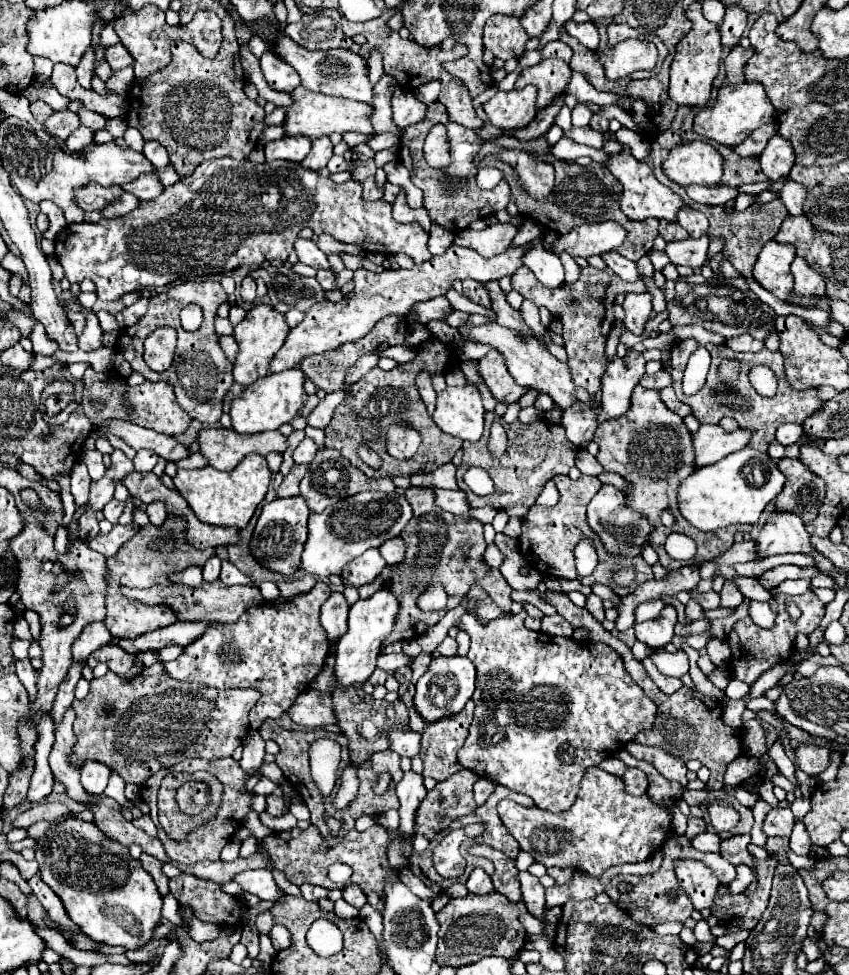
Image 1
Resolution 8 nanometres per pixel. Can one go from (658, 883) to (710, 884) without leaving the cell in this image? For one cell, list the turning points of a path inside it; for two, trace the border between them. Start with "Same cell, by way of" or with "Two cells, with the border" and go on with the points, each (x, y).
Two cells, with the border (694, 910), (690, 896), (678, 881), (675, 870), (677, 862), (681, 860), (703, 861), (713, 871), (713, 874), (719, 878), (721, 884)

